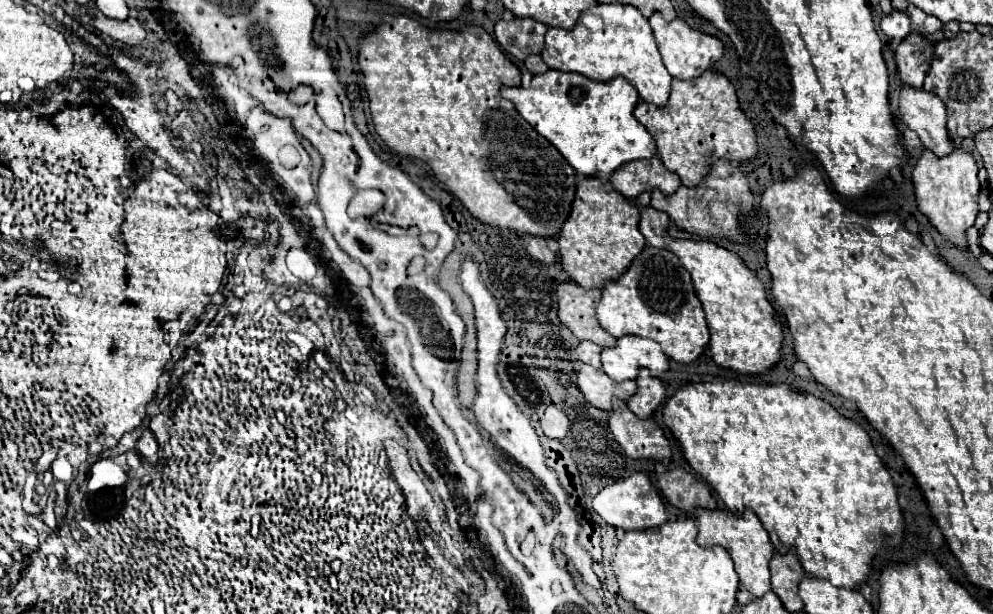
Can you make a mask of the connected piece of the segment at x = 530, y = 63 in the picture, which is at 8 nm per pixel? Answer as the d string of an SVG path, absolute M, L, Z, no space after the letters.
M532 55L532 57L526 57L524 65L526 65L526 69L528 69L532 75L544 73L544 71L548 69L548 65L544 65L544 61L542 61L542 57L540 57L540 55Z

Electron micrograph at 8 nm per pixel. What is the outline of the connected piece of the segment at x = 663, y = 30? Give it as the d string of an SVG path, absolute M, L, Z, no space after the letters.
M654 13L650 17L650 25L652 25L652 31L654 31L654 37L656 37L656 43L658 43L658 49L662 53L662 59L664 59L664 65L668 69L668 73L672 77L678 77L678 79L692 79L692 77L698 77L702 75L706 69L714 67L714 63L722 57L722 41L716 39L714 35L708 35L708 33L702 33L698 29L692 29L686 21L682 19L672 19L672 21L664 21L662 13Z

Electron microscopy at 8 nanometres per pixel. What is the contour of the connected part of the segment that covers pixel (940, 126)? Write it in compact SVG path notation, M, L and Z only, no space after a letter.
M902 83L898 113L902 121L918 133L924 147L934 151L938 157L944 157L952 151L946 129L946 107L940 97Z

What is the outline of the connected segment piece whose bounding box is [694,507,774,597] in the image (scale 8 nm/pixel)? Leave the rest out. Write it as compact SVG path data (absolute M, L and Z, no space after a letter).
M694 507L696 523L698 523L698 537L696 541L702 547L710 545L722 545L736 567L736 573L740 577L740 583L744 589L748 589L754 597L762 597L766 591L770 591L770 573L768 573L768 561L774 553L774 547L770 543L768 531L762 527L758 515L752 509L744 509L744 515L732 515L722 509L704 509L704 507Z

